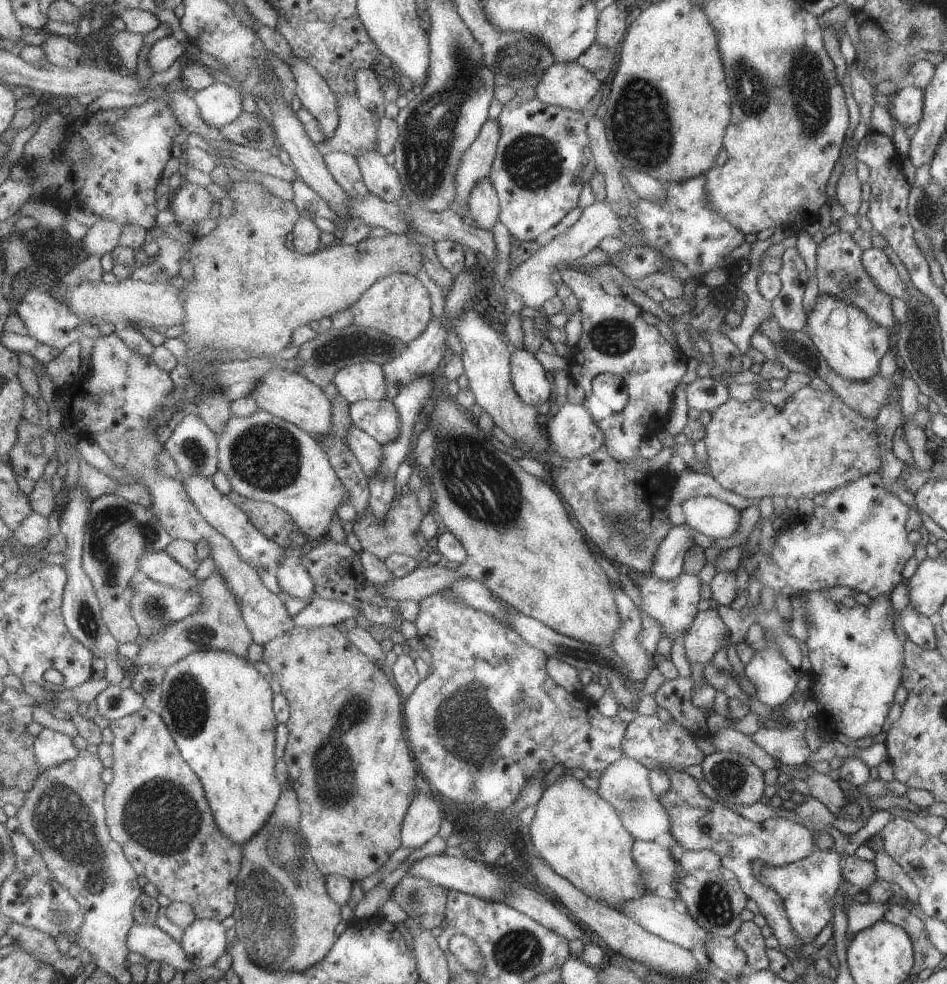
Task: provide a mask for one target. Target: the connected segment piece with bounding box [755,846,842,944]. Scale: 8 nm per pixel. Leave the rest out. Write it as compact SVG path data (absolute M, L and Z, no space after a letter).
M813 846L813 850L801 860L772 867L759 864L755 871L758 881L775 891L783 901L792 931L807 944L814 940L820 930L833 918L833 898L841 884L840 855L834 847L820 849Z

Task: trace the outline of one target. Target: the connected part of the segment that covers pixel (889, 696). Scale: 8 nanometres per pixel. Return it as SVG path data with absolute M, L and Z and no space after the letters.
M816 588L815 590L804 594L806 596L806 616L803 618L803 622L807 625L809 630L809 638L807 642L805 642L805 648L808 650L807 656L811 665L809 671L812 680L810 692L811 698L817 703L817 712L813 714L813 717L818 726L825 729L829 734L845 734L845 736L853 738L854 740L865 736L875 736L885 727L887 712L889 712L889 708L891 708L891 705L893 704L893 694L895 694L895 690L899 688L901 682L901 669L904 659L903 643L899 641L899 638L897 638L897 635L895 635L895 632L893 631L894 611L891 606L890 595L887 593L881 593L880 595L873 597L868 605L858 604L847 608L842 606L841 603L838 603L836 600L825 598L822 590L823 588Z

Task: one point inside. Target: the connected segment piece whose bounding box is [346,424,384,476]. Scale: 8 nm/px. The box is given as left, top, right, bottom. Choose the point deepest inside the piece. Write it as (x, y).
(369, 450)

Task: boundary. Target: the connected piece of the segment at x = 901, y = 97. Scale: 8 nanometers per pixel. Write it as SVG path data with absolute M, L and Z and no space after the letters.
M913 85L896 90L886 102L886 111L893 121L907 127L919 122L923 108L923 90Z

